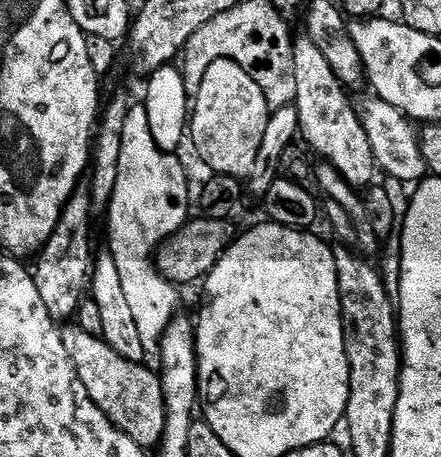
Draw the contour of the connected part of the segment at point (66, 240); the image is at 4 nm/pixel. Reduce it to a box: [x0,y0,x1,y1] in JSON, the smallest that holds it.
[33,185,93,321]

